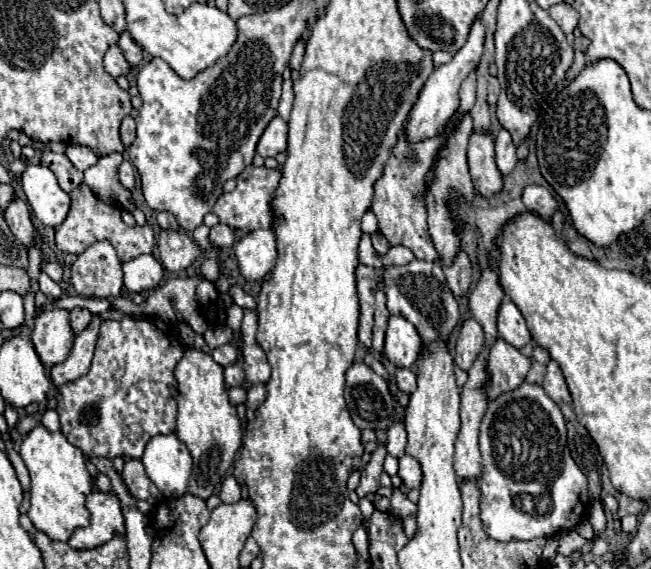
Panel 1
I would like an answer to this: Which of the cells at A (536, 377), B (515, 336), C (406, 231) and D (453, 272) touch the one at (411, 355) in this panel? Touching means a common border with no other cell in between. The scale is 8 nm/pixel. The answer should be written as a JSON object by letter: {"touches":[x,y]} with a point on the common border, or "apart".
{"A":"apart","B":"apart","C":"apart","D":"apart"}

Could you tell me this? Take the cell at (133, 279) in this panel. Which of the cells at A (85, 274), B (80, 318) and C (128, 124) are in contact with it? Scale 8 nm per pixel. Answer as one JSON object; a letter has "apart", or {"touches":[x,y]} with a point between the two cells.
{"A":{"touches":[122,277]},"B":"apart","C":"apart"}

